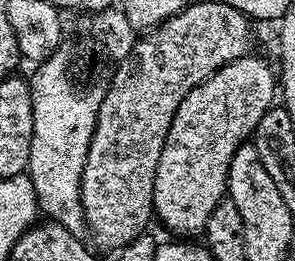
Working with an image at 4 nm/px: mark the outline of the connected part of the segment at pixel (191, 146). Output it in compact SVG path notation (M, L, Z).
M249 54L237 60L231 60L226 66L222 66L222 70L218 70L210 78L206 78L206 82L194 86L194 90L190 90L190 94L186 94L186 98L182 98L182 102L174 114L172 125L166 134L166 142L162 146L162 158L158 158L158 170L154 178L154 194L152 195L152 211L157 221L160 219L170 231L177 232L177 234L180 235L177 237L192 238L190 236L194 235L195 232L196 235L203 233L204 227L206 226L206 218L210 218L210 213L213 212L214 206L218 206L218 202L225 199L228 191L228 171L230 170L230 162L234 158L234 154L240 149L240 145L245 143L246 138L251 137L252 132L258 126L258 122L262 122L262 114L269 112L277 103L277 73L274 71L274 68L272 70L271 66L268 65L262 57L256 55L257 54Z

